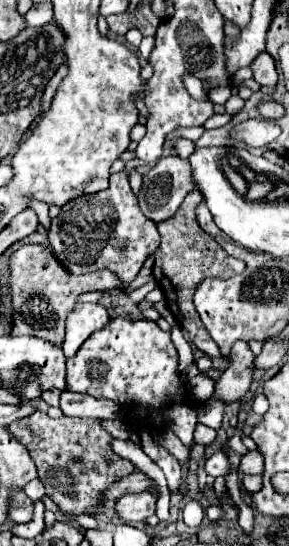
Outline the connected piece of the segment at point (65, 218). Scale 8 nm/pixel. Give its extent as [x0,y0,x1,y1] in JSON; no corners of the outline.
[49,172,159,290]

